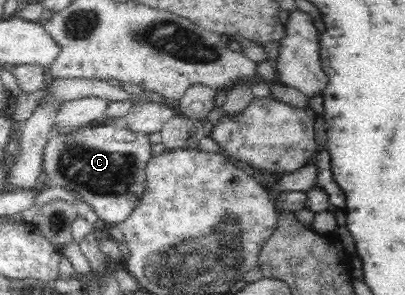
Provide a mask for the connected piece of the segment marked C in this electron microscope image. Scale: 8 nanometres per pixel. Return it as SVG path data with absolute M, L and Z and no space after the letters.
M104 117L100 123L76 128L68 134L50 134L43 150L43 179L47 186L61 186L79 192L100 220L118 225L129 218L146 189L145 168L148 160L153 157L150 148L152 143L148 136L130 130L125 117Z

